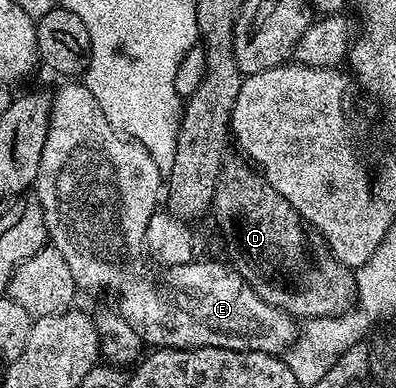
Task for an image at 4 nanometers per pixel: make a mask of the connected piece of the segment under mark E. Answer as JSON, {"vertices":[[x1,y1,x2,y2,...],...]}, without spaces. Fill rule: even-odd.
{"vertices":[[64,80,60,87,57,88,56,94,51,95,52,111,50,112,50,120,48,121,48,131,46,132,46,145,42,148,42,156,40,157,40,167,38,168,38,176,36,177,36,185,34,187,35,201,40,203,42,212,44,213,44,229,46,238,50,245,58,252,62,252,62,256,66,259,66,265,70,267,70,276,74,276,77,287,81,291,84,290,113,290,114,293,120,294,120,302,124,305,123,313,126,315,133,328,140,334,141,339,145,343,149,342,149,347,163,348,166,350,193,350,194,348,202,348,203,346,213,346,214,348,230,348,231,350,249,350,250,352,262,352,263,354,283,355,288,347,296,341,298,333,297,325,294,323,292,315,282,312,278,308,274,308,270,304,266,304,266,300,262,300,255,292,246,284,246,280,231,265,223,266,220,262,200,262,201,260,193,260,186,266,170,266,167,267,166,274,169,278,152,279,148,274,140,274,139,258,140,250,145,249,144,237,146,236,146,228,150,224,150,216,157,213,156,197,162,194,162,170,161,167,154,164,154,160,150,156,150,152,146,152,146,148,141,142,131,141,120,135,110,124,110,120,106,120,106,116,102,112,102,108,98,108,98,100,94,100,94,92,90,92,90,88,80,80]]}

